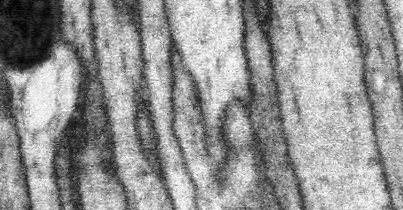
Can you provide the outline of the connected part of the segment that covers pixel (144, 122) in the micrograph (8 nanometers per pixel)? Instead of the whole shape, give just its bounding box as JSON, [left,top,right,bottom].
[136,85,162,176]

